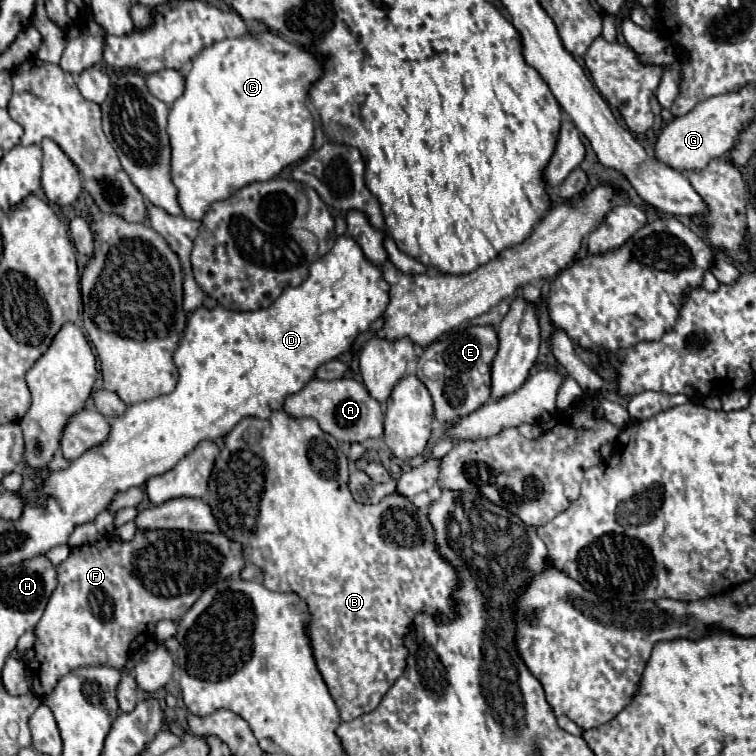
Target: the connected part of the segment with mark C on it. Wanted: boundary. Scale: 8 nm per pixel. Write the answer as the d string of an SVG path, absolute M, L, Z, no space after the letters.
M267 31L267 33L259 33L257 37L259 37L259 41L251 41L251 37L223 39L223 41L217 41L215 45L203 49L193 59L189 77L185 75L185 91L183 91L183 95L171 105L169 123L167 123L167 135L169 135L169 143L171 143L171 181L177 187L177 201L179 201L179 207L181 207L181 211L183 211L183 215L187 219L201 221L201 217L207 213L207 209L209 209L209 205L213 201L227 199L231 193L239 191L243 185L249 185L249 183L255 183L255 181L273 179L275 175L281 173L281 169L285 169L287 165L293 165L299 159L303 159L309 153L311 145L313 145L313 117L311 117L311 113L309 113L309 109L305 105L305 99L307 99L309 87L321 75L321 61L317 61L311 53L299 49L297 45L283 41L277 33Z

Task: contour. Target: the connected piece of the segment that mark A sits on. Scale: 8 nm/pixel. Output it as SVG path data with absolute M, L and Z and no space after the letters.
M311 379L299 393L287 397L283 409L291 417L313 417L317 419L319 427L333 435L337 441L345 443L363 443L371 437L379 437L383 433L383 417L379 401L375 401L367 387L355 379L333 379L333 381L319 381Z

